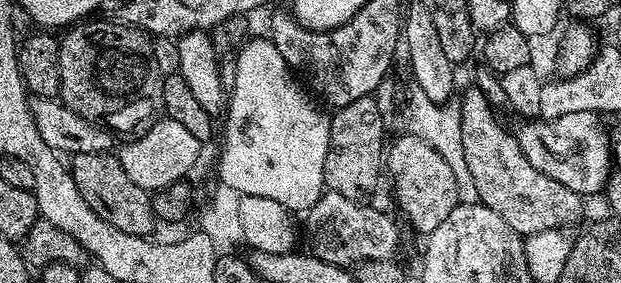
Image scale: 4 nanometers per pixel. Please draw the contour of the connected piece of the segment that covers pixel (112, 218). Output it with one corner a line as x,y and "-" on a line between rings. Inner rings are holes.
108,151
104,152
79,152
72,157
71,171
79,188
79,194
83,196
83,202
95,214
104,216
111,226
124,230
127,234
148,237
155,225
153,215
153,202
148,191
141,189
131,182
126,170
120,164
118,157

